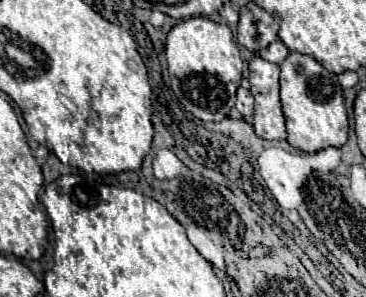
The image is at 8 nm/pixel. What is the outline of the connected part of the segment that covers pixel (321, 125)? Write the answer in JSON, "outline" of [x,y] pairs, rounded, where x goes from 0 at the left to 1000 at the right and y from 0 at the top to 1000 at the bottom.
{"outline":[[[792,178],[781,205],[765,212],[765,232],[765,347],[787,441],[781,475],[831,515],[934,495],[951,468],[951,387],[923,259],[891,239],[858,192],[825,178]]]}

